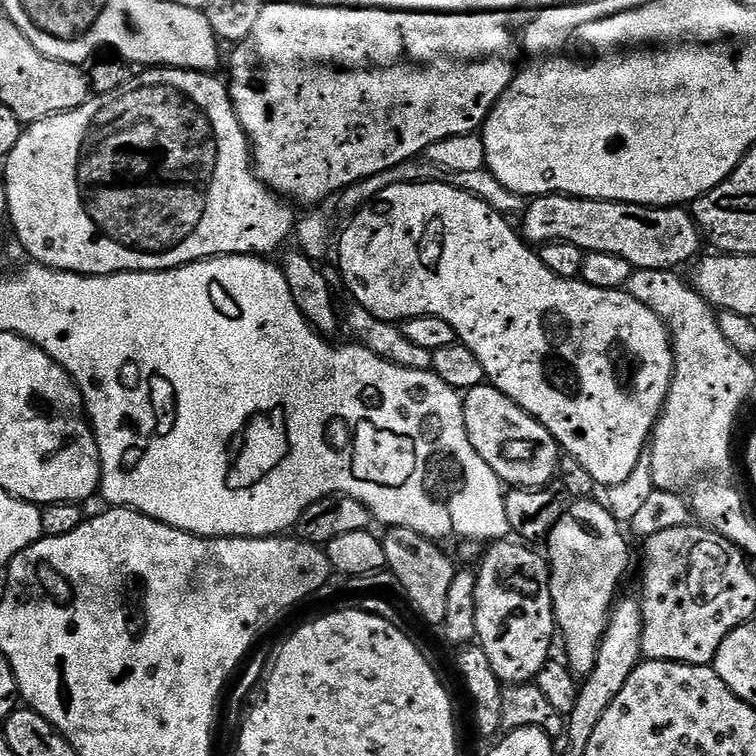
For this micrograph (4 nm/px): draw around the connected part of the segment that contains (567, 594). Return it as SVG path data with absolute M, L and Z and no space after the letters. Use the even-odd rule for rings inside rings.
M592 498L575 501L573 508L553 524L548 536L552 572L550 568L546 583L552 595L556 627L559 635L564 635L566 663L580 678L587 678L594 670L598 645L617 599L616 587L628 568L629 537L625 529L603 503L594 501Z

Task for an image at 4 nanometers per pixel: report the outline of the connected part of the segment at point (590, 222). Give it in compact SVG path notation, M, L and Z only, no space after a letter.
M536 198L529 204L532 205L524 216L522 236L532 246L567 245L580 254L596 253L622 259L629 269L642 272L680 270L683 264L691 265L701 255L702 233L697 221L693 217L691 220L684 210L648 210L643 213L645 216L635 216L632 213L635 211L625 210L619 204L597 204L571 198Z

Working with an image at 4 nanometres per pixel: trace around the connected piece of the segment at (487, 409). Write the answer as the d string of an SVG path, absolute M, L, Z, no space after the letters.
M482 383L470 389L463 397L464 417L466 418L466 434L470 438L470 446L498 474L498 478L512 490L544 490L551 480L555 481L562 459L562 449L551 434L534 419L528 416L510 398L506 398L498 389Z

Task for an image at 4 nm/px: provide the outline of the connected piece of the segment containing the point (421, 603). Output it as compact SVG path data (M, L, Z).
M388 528L383 537L384 549L388 555L387 571L392 572L398 587L404 591L412 608L428 624L443 625L446 618L446 601L450 591L450 582L457 574L457 567L443 552L437 541L405 528Z

